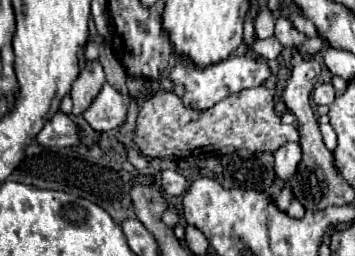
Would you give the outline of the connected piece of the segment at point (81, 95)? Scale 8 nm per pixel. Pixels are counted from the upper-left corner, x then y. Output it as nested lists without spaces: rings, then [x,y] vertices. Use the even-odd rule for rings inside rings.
[[[98,60],[86,62],[84,70],[72,84],[72,92],[70,92],[72,102],[74,102],[74,110],[72,110],[74,116],[80,116],[88,110],[88,104],[92,104],[92,100],[98,96],[104,82],[106,82],[106,78],[104,78],[102,64]]]

